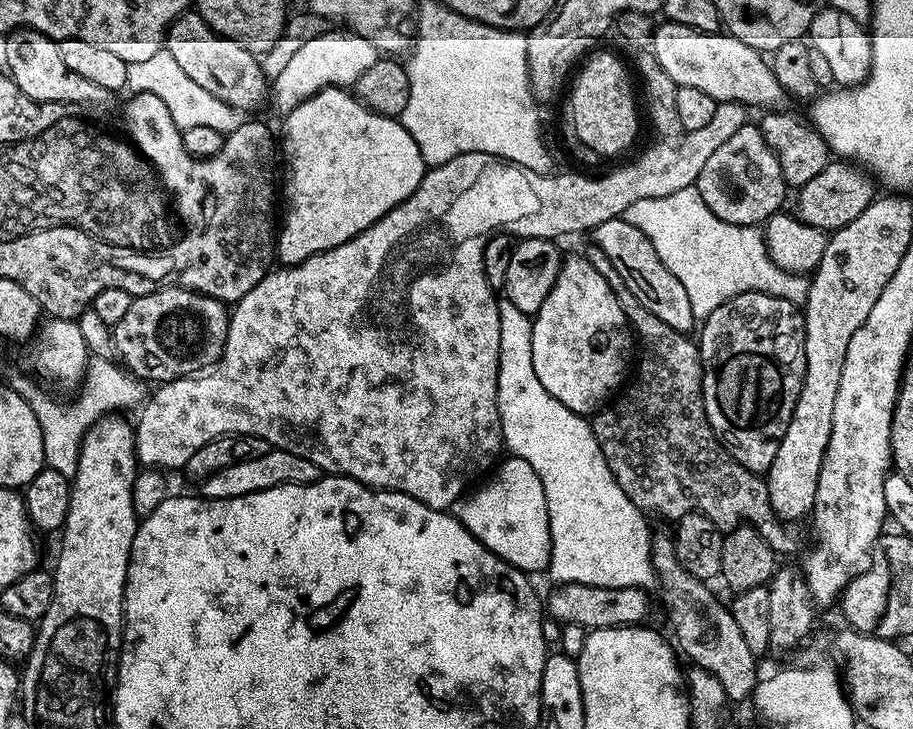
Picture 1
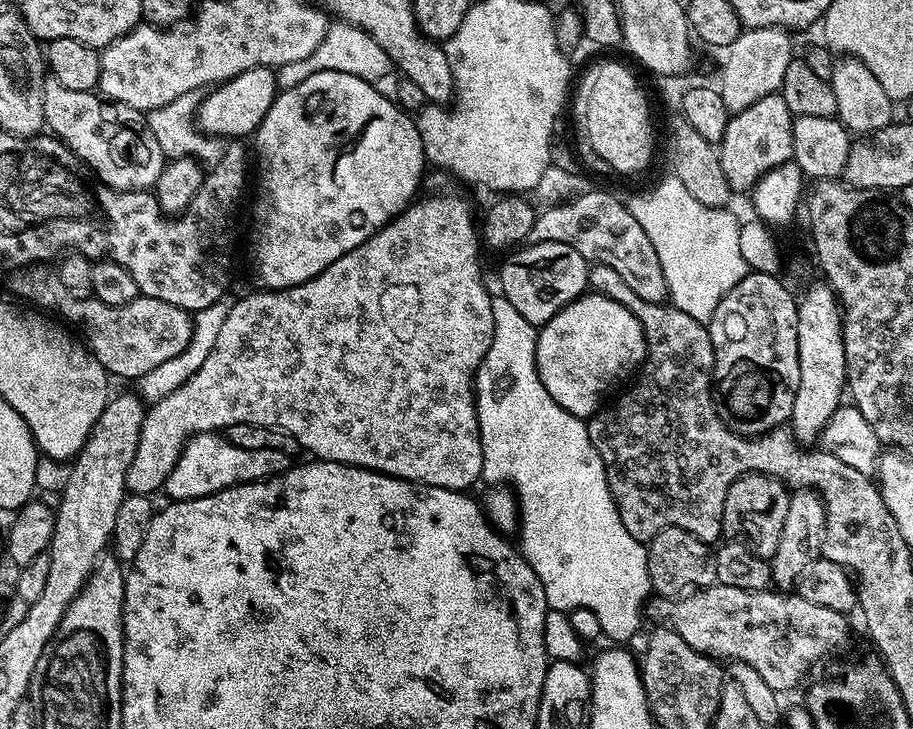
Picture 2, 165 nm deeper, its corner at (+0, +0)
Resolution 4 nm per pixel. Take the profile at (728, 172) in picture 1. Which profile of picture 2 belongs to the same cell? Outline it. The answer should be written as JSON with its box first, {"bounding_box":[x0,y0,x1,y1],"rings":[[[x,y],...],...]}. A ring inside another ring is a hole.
{"bounding_box":[718,94,794,193],"rings":[[[778,94],[758,98],[754,106],[746,106],[746,110],[729,115],[726,134],[718,145],[718,151],[722,174],[726,182],[730,182],[733,193],[747,193],[755,188],[770,170],[791,161],[794,146],[793,119],[791,110]]]}

